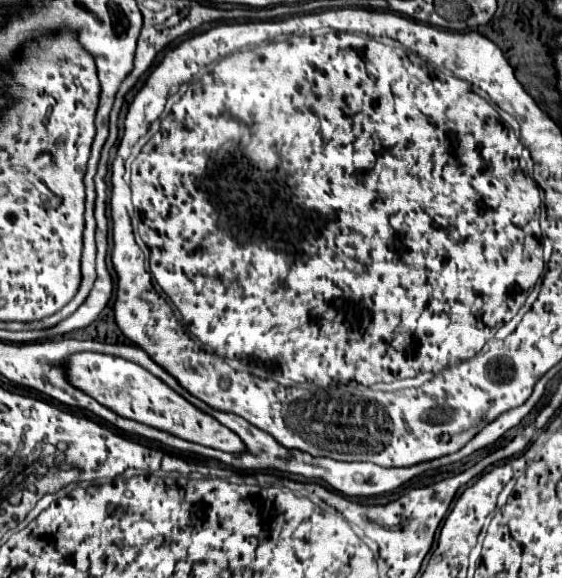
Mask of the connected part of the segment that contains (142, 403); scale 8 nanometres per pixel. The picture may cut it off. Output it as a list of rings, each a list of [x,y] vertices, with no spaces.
[[[75,353],[67,357],[63,369],[67,381],[75,389],[93,397],[97,403],[101,403],[103,407],[111,409],[121,417],[151,425],[185,441],[199,443],[217,451],[245,453],[245,443],[233,431],[219,425],[219,421],[213,421],[213,417],[199,411],[195,405],[191,405],[173,389],[169,389],[165,383],[161,383],[161,379],[153,377],[149,371],[141,369],[139,365],[133,365],[131,361],[101,353]]]

